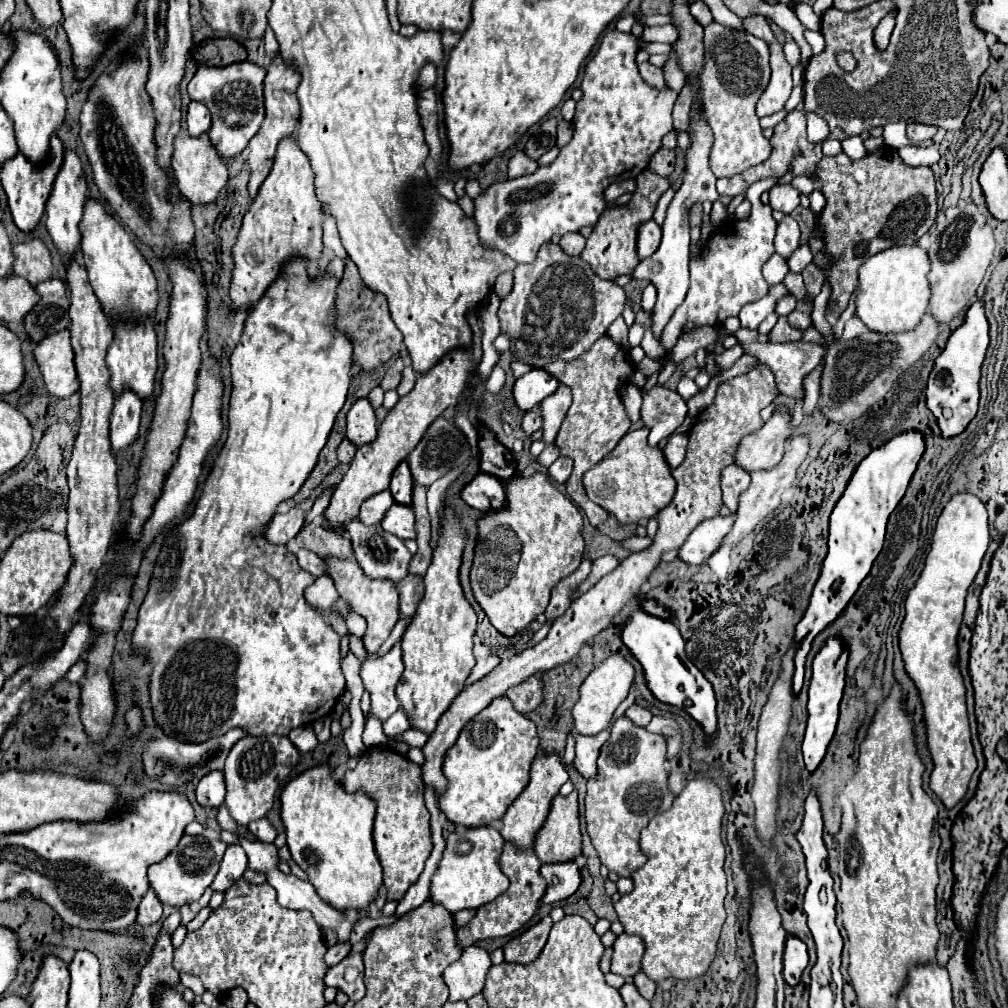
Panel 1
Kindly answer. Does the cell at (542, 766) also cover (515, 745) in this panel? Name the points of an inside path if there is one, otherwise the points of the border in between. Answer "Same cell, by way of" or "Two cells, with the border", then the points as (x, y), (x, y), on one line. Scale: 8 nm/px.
Two cells, with the border (502, 819), (506, 815), (510, 804), (516, 800), (522, 793), (522, 790), (529, 784), (532, 762), (534, 762), (540, 752)

